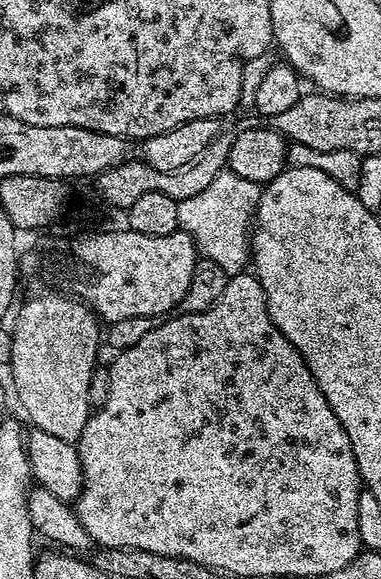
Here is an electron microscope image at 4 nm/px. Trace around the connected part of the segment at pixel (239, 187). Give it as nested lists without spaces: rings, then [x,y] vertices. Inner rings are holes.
[[[224,170],[193,198],[179,201],[177,222],[180,229],[189,234],[195,244],[196,253],[209,262],[217,262],[228,278],[244,271],[251,259],[249,229],[253,224],[253,213],[263,188],[257,182],[249,182],[229,170]]]

